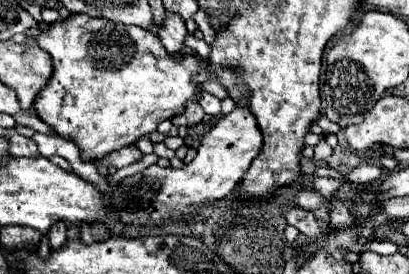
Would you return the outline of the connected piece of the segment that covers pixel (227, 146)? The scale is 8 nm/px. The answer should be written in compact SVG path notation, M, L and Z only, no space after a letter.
M235 107L229 115L223 115L217 121L217 125L201 139L195 159L191 163L187 163L185 167L173 169L173 167L151 165L143 173L119 181L119 185L111 197L113 209L117 211L119 221L127 223L127 225L161 225L165 219L193 217L197 213L197 205L203 205L203 203L215 201L215 199L223 199L241 183L243 175L249 171L249 167L251 167L253 159L259 155L261 147L263 147L263 135L261 135L261 129L257 127L255 115L251 115L251 111L245 107Z

